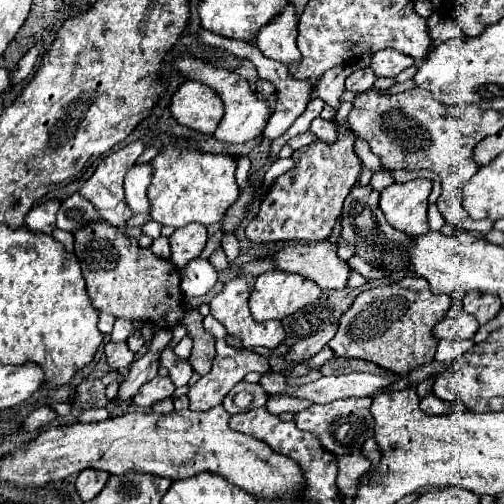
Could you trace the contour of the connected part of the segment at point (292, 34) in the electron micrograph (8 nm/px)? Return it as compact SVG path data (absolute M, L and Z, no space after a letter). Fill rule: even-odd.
M288 4L286 10L276 16L270 26L264 26L256 38L258 50L272 60L278 60L282 66L290 68L294 62L300 60L298 46L296 46L296 16L294 6Z

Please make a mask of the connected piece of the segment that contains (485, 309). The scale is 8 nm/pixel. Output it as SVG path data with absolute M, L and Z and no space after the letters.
M466 292L464 294L464 310L468 314L472 314L478 324L486 324L488 320L492 320L500 308L502 308L502 302L496 294L482 294L482 292Z

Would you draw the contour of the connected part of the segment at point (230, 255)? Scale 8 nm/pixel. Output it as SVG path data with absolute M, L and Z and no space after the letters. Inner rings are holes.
M226 236L224 238L224 242L222 242L222 250L226 252L226 258L228 258L228 262L232 264L234 260L236 260L236 256L238 256L238 240L236 240L236 236Z

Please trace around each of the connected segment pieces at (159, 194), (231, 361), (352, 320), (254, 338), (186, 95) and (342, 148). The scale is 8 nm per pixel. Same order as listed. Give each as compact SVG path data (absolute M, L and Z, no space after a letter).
M162 134L156 146L160 148L160 154L152 160L154 176L148 186L150 218L174 228L182 228L192 222L204 226L220 222L228 206L238 198L238 184L234 180L236 162L230 156L194 150L188 140L178 142L168 134Z
M224 338L216 340L216 352L218 356L214 358L214 366L210 370L210 374L202 376L188 392L188 398L190 398L190 410L210 410L214 406L218 406L224 396L230 392L230 388L234 384L238 384L248 372L260 372L260 374L266 374L270 370L270 364L264 356L256 354L256 352L250 352L250 350L236 350L232 346L228 346L224 342Z
M406 276L406 278L402 278L396 284L380 286L380 288L374 288L374 290L366 290L342 314L338 334L328 342L328 346L334 350L336 356L368 360L368 362L374 362L380 368L390 370L394 374L406 374L412 368L434 360L438 338L434 338L432 328L446 316L446 310L448 310L450 302L452 302L450 296L432 294L430 288L428 288L428 282L424 278L416 278L416 276Z
M236 276L232 278L230 282L226 282L226 286L222 288L220 294L216 294L212 300L210 300L210 314L220 320L228 334L232 336L238 336L242 338L244 346L262 346L262 348L268 348L268 350L276 350L282 342L284 342L284 328L280 324L280 320L270 320L270 322L256 322L248 310L248 296L250 296L250 290L248 290L248 282L244 276Z
M188 80L172 96L170 112L178 124L202 134L214 134L224 114L224 106L210 86L198 80Z
M338 134L338 142L324 144L314 142L306 148L294 152L296 166L276 178L274 186L260 204L260 212L248 224L246 234L250 242L284 242L284 240L304 240L318 242L324 240L342 212L344 198L350 188L358 182L362 162L354 154L354 134Z

